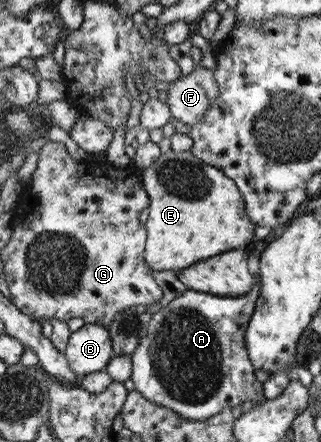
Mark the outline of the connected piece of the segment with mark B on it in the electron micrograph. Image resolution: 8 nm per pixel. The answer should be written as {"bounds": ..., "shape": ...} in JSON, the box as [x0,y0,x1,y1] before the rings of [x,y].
{"bounds":[64,323,114,379],"shape":[[[85,323],[69,335],[64,355],[71,370],[80,379],[93,372],[103,371],[114,356],[108,329],[103,325]]]}

